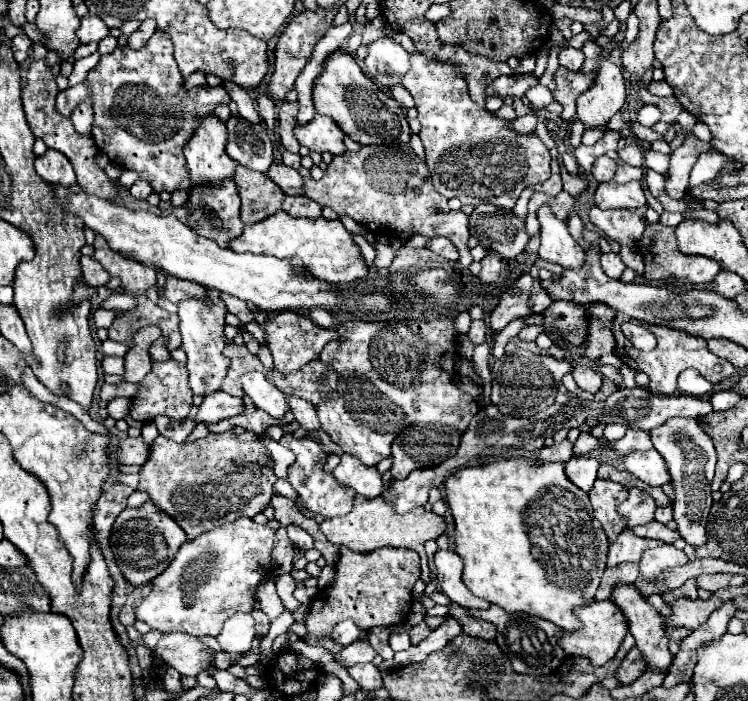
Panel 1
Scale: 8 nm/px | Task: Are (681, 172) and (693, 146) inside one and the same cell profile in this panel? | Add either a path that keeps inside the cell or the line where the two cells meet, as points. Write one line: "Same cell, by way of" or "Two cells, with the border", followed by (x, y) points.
Same cell, by way of (678, 157)

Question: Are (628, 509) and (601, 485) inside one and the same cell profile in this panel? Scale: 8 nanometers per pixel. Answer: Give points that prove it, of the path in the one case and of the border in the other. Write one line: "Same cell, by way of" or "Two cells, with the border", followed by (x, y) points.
Two cells, with the border (626, 530), (625, 519), (623, 519), (619, 515), (617, 507), (628, 497), (628, 489)

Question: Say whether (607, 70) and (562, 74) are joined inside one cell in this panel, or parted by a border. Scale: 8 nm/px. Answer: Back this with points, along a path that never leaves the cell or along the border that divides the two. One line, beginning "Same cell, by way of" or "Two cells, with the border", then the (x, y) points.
Two cells, with the border (576, 116), (576, 98), (582, 92), (587, 91), (589, 85), (593, 84), (594, 75), (592, 72)

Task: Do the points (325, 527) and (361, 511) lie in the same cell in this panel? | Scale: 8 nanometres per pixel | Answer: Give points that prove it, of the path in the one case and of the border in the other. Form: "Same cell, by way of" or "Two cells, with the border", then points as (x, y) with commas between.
Same cell, by way of (353, 530)

